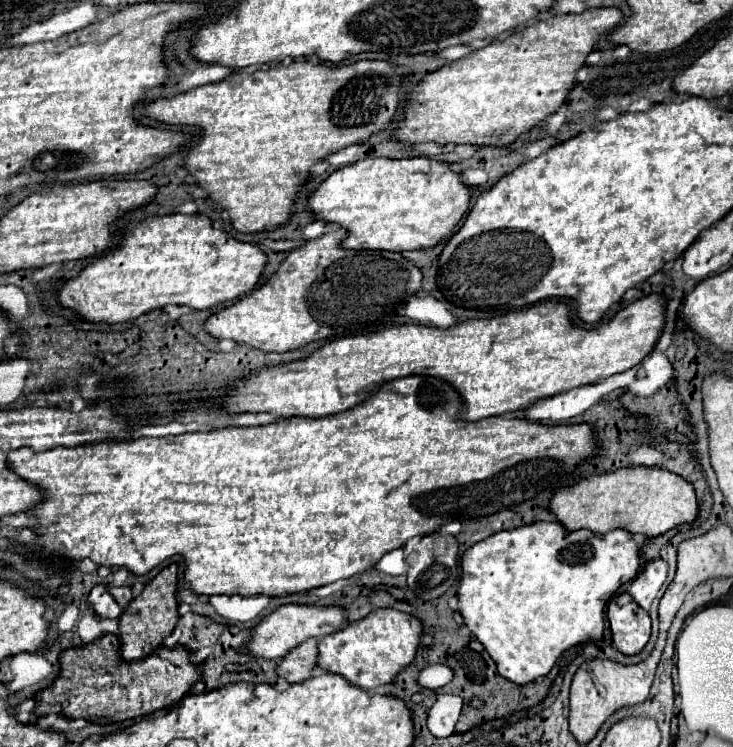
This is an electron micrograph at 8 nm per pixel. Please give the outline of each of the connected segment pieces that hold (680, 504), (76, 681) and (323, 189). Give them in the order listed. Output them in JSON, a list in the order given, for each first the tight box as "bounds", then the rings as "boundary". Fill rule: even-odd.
[{"bounds":[551,466,699,538],"boundary":[[[637,466],[637,468],[621,468],[617,472],[601,474],[601,476],[591,476],[587,480],[581,480],[579,484],[571,488],[561,488],[553,500],[551,500],[551,512],[557,516],[557,520],[567,528],[567,530],[577,530],[577,528],[587,528],[595,534],[605,534],[615,528],[625,528],[633,534],[645,534],[649,538],[661,536],[667,530],[681,526],[681,524],[693,524],[699,516],[699,502],[697,502],[697,492],[693,484],[689,484],[685,478],[679,474],[673,474],[665,468],[647,468],[647,466]]]},{"bounds":[35,634,201,724],"boundary":[[[105,634],[97,642],[83,644],[79,648],[69,648],[61,654],[61,658],[59,658],[61,674],[49,688],[45,688],[37,694],[41,704],[37,706],[35,716],[61,712],[63,716],[85,718],[85,720],[91,720],[95,724],[113,724],[113,722],[123,722],[123,720],[139,718],[139,716],[145,716],[145,714],[153,714],[157,710],[163,710],[167,706],[181,702],[189,694],[189,688],[193,684],[197,684],[197,680],[201,680],[201,664],[191,662],[191,656],[193,656],[193,652],[185,652],[185,648],[177,648],[177,644],[175,644],[173,648],[159,646],[159,648],[153,650],[151,656],[147,656],[143,660],[127,662],[127,660],[121,658],[119,636],[117,634]]]},{"bounds":[309,156,473,250],"boundary":[[[425,156],[419,158],[365,158],[355,164],[335,170],[309,196],[311,210],[325,222],[337,222],[349,230],[343,248],[351,250],[427,250],[455,232],[455,226],[469,212],[473,186],[461,182],[461,174],[451,170],[449,162],[437,162]]]}]

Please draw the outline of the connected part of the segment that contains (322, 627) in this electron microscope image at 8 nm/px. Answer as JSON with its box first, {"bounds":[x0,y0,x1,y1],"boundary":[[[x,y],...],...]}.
{"bounds":[247,604,347,660],"boundary":[[[283,604],[275,612],[263,618],[253,630],[253,638],[247,644],[247,652],[267,658],[267,660],[277,660],[283,658],[287,652],[291,652],[295,646],[303,644],[307,638],[323,638],[329,636],[341,626],[347,624],[345,608],[341,606],[311,606],[311,604]]]}

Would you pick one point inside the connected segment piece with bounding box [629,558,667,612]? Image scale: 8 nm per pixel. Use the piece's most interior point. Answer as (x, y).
(644, 588)

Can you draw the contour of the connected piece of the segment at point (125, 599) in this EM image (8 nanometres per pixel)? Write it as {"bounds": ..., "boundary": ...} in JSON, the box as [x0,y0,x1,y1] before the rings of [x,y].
{"bounds":[109,586,133,608],"boundary":[[[121,586],[121,588],[109,588],[109,592],[113,594],[113,598],[119,602],[121,608],[125,608],[131,600],[133,600],[133,590],[129,586]]]}

